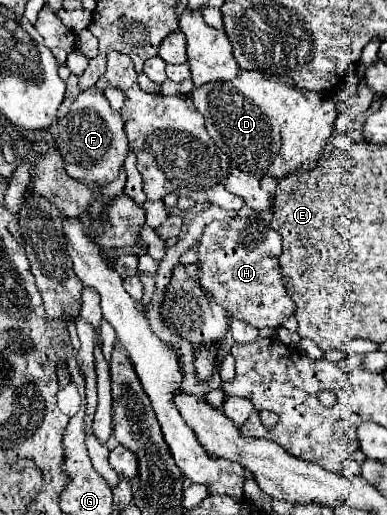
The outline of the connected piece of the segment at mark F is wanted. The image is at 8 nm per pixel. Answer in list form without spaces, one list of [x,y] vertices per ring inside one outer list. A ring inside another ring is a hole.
[[[91,87],[83,91],[57,123],[55,145],[65,159],[65,171],[83,183],[97,183],[99,187],[109,185],[123,167],[127,157],[127,135],[123,129],[123,119],[117,111],[111,109],[103,91]]]

